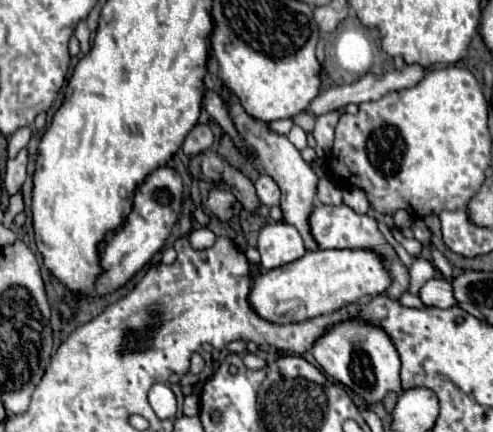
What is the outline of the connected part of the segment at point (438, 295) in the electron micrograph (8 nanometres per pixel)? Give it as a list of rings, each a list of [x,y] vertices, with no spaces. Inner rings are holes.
[[[430,279],[420,287],[420,299],[424,307],[440,307],[448,309],[456,305],[452,295],[452,285],[446,279]]]

